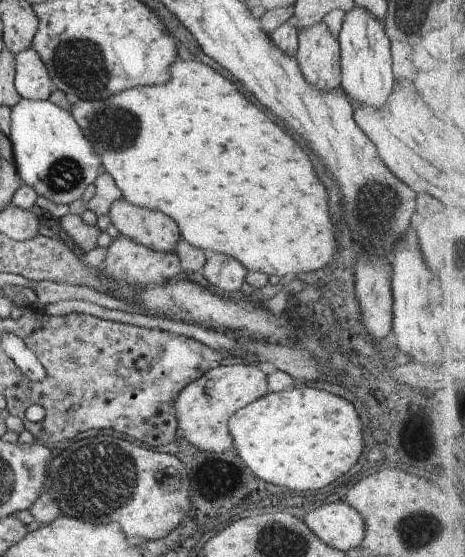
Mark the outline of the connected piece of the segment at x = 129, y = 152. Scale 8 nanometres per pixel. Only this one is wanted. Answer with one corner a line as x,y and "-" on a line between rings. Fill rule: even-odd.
178,58
169,65
169,73
170,81
168,83
131,87
94,101
89,99
72,100
70,113
74,117
74,121
82,127
92,149
100,155
106,171
115,179
116,185
122,191
122,198
126,199
130,205
166,213
178,224
181,237
186,239
192,247
202,249
207,254
213,252
230,255
230,257
238,259
247,271
262,271
271,278
288,277
288,275
293,277
324,267
330,261
332,253
336,251
336,241
334,241
334,231
332,231
328,205
326,205
326,189
318,181
306,151
300,147
294,137
284,131
281,125
274,123
262,109
258,109
256,104
246,99
236,84
200,60

